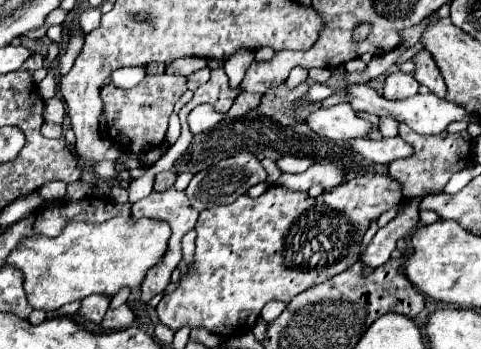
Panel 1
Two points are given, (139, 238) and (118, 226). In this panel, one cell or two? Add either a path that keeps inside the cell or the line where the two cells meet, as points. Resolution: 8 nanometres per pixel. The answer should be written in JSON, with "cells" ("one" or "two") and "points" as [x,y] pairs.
{"cells":"one","points":[[129,232]]}

